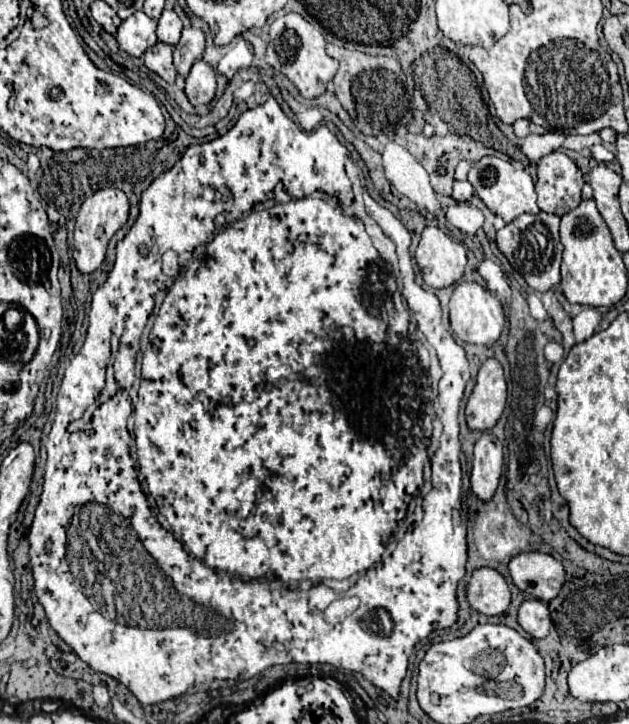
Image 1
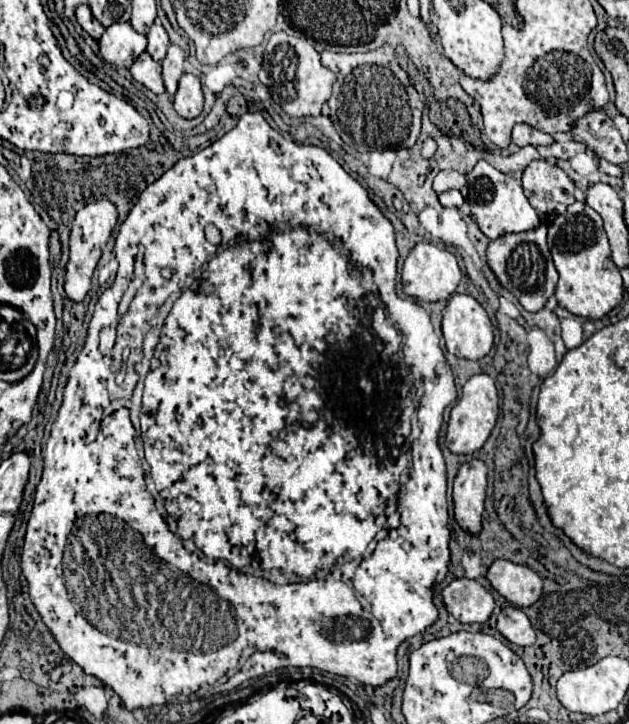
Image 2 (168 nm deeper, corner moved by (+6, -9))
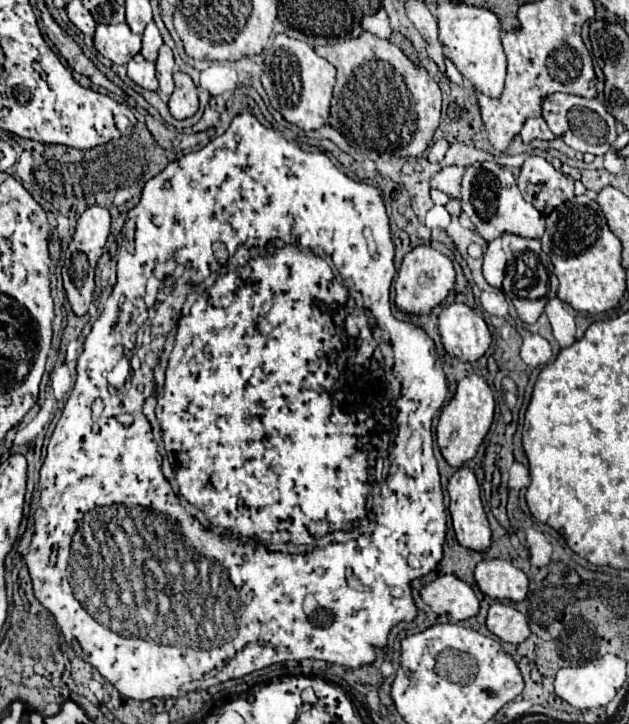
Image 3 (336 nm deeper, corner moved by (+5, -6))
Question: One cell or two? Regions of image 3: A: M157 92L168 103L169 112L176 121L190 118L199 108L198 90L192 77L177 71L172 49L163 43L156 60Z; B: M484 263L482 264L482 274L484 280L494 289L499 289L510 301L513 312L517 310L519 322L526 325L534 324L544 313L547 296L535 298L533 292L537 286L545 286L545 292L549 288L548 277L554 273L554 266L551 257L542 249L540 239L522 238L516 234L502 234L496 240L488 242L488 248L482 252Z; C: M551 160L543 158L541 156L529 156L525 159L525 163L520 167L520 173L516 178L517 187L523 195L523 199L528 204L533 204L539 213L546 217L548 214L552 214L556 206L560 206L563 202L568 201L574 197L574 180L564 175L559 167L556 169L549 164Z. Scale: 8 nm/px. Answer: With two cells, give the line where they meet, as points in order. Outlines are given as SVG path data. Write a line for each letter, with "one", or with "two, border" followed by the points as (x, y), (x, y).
A: two, border (176, 71), (172, 74), (174, 88), (168, 97), (168, 102)
B: one
C: one

